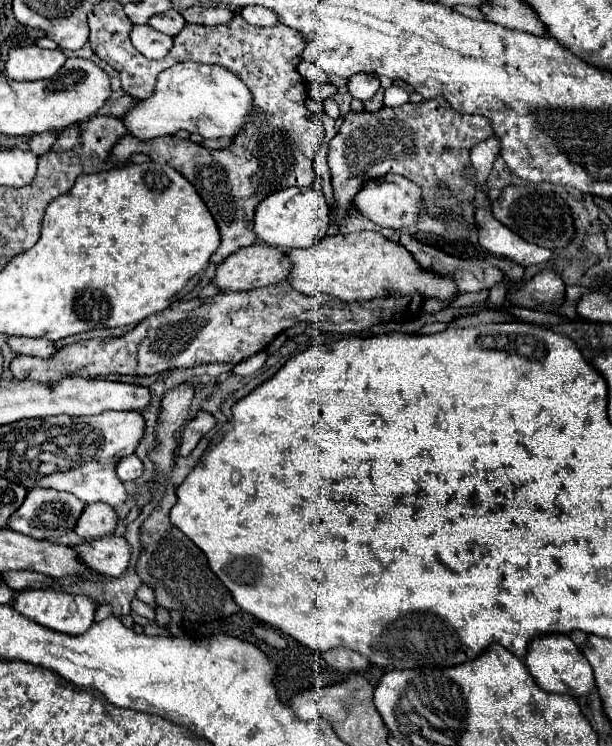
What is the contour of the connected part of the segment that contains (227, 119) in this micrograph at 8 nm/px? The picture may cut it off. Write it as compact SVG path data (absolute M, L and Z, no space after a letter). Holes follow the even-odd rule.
M177 63L159 73L151 97L137 101L121 115L127 131L137 139L155 139L175 135L179 129L199 133L203 139L233 137L245 125L251 113L251 91L229 69L203 63ZM177 129L177 131L171 131Z

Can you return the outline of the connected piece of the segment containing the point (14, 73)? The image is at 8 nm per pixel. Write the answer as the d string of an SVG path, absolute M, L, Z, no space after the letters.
M37 45L15 47L9 53L5 75L13 81L39 81L53 77L65 63L61 49L49 51Z

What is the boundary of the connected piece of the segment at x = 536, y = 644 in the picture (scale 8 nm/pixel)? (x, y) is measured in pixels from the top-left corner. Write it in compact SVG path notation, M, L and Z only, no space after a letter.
M543 633L543 635L533 637L527 657L525 657L525 665L527 665L529 673L535 677L535 681L539 681L539 685L545 691L581 697L581 695L587 695L591 689L595 689L593 669L591 669L589 661L583 657L581 649L569 639L569 635Z

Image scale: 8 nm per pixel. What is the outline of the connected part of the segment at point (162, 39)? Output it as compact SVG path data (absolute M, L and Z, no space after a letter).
M133 25L131 43L147 59L163 59L171 49L171 37L151 29L149 25Z

